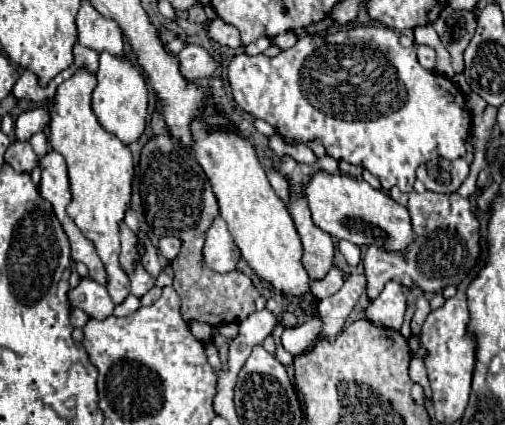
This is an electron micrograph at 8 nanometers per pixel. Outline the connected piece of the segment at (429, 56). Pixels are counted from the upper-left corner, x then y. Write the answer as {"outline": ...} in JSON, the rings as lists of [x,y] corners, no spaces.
{"outline":[[[418,45],[416,53],[418,53],[418,61],[420,61],[422,67],[426,67],[426,69],[434,69],[436,67],[436,53],[434,53],[432,47]]]}

